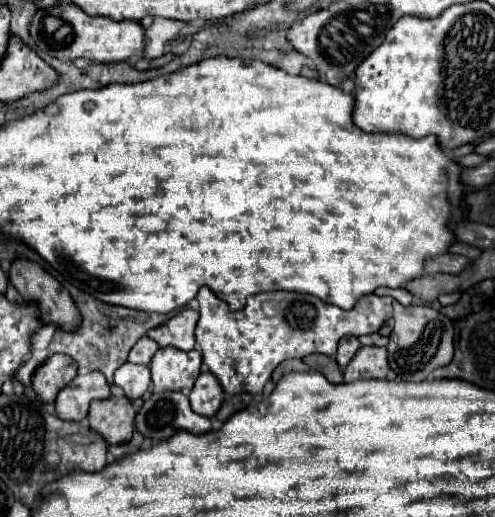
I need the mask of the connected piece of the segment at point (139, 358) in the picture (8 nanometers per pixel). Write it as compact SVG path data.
M143 336L143 338L131 348L131 352L129 352L129 362L135 362L135 364L149 364L157 348L159 348L159 346L157 346L155 340Z

